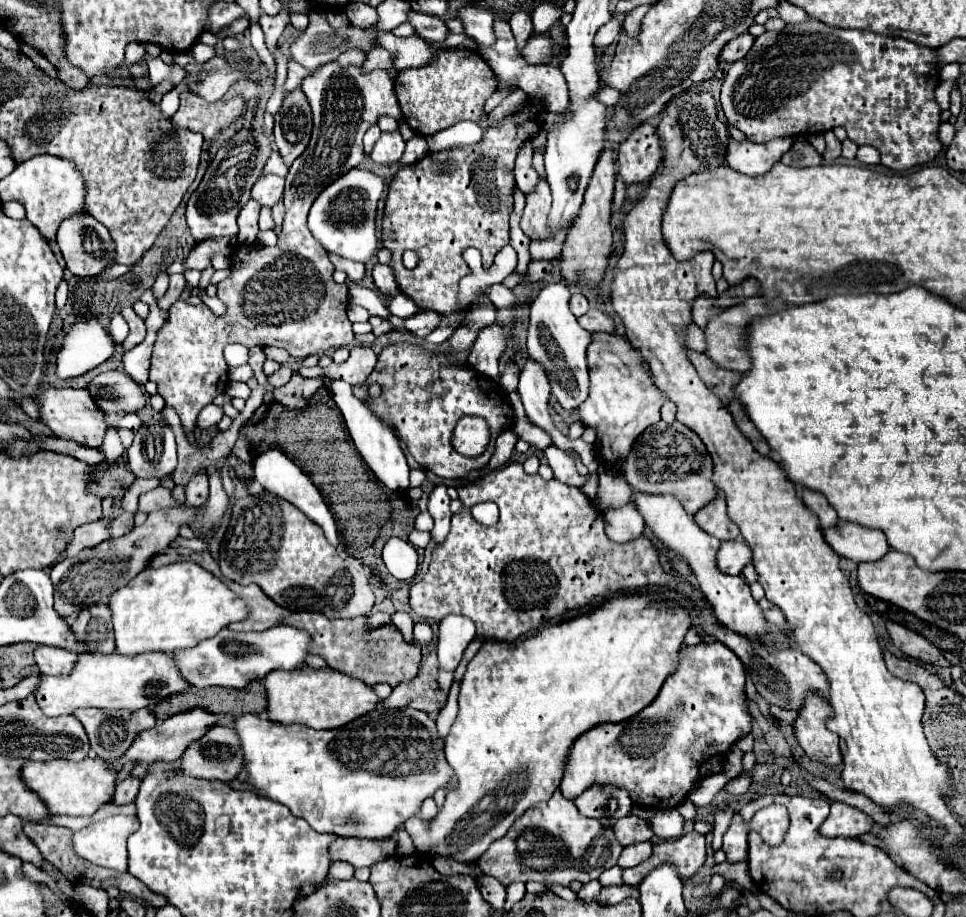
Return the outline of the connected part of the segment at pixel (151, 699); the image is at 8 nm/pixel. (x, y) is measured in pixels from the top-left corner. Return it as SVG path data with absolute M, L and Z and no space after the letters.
M82 653L68 677L42 677L40 687L34 697L38 707L48 717L72 715L82 707L96 709L154 709L164 697L180 693L190 685L180 677L178 667L172 663L168 653L142 653L134 657L124 657L118 653Z

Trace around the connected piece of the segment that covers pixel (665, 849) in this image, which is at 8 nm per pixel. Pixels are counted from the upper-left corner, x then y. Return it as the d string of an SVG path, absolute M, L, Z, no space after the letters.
M690 831L678 839L670 839L670 841L656 841L654 843L654 853L640 865L626 869L622 873L624 883L626 885L634 885L638 887L640 881L644 879L644 875L648 875L648 871L652 871L652 867L660 865L660 863L672 863L680 875L680 879L690 879L698 873L698 869L704 865L706 861L706 839L704 835Z

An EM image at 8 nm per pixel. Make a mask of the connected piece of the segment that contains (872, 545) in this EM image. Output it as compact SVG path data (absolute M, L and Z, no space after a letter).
M838 521L836 527L828 527L824 539L838 555L856 563L878 561L890 551L882 531L866 529L848 521Z

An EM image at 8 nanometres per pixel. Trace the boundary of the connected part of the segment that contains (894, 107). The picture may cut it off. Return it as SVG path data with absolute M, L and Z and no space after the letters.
M808 17L804 23L796 23L796 25L786 25L782 31L766 31L760 37L756 37L756 47L750 49L750 53L732 63L724 85L722 85L722 93L720 93L720 103L722 109L726 113L726 119L730 125L738 127L748 141L752 143L766 143L770 139L776 137L796 137L796 135L818 135L818 133L826 133L834 127L844 127L848 131L848 139L854 141L856 145L872 145L880 151L880 165L894 169L894 171L906 171L912 169L916 165L924 165L930 163L940 151L942 151L942 143L938 139L938 127L940 127L940 107L934 99L934 91L940 85L940 63L938 63L938 55L936 49L930 47L920 47L916 43L908 43L908 39L902 37L884 37L872 31L860 31L860 29L836 29L830 27L826 23L818 23L818 19Z

